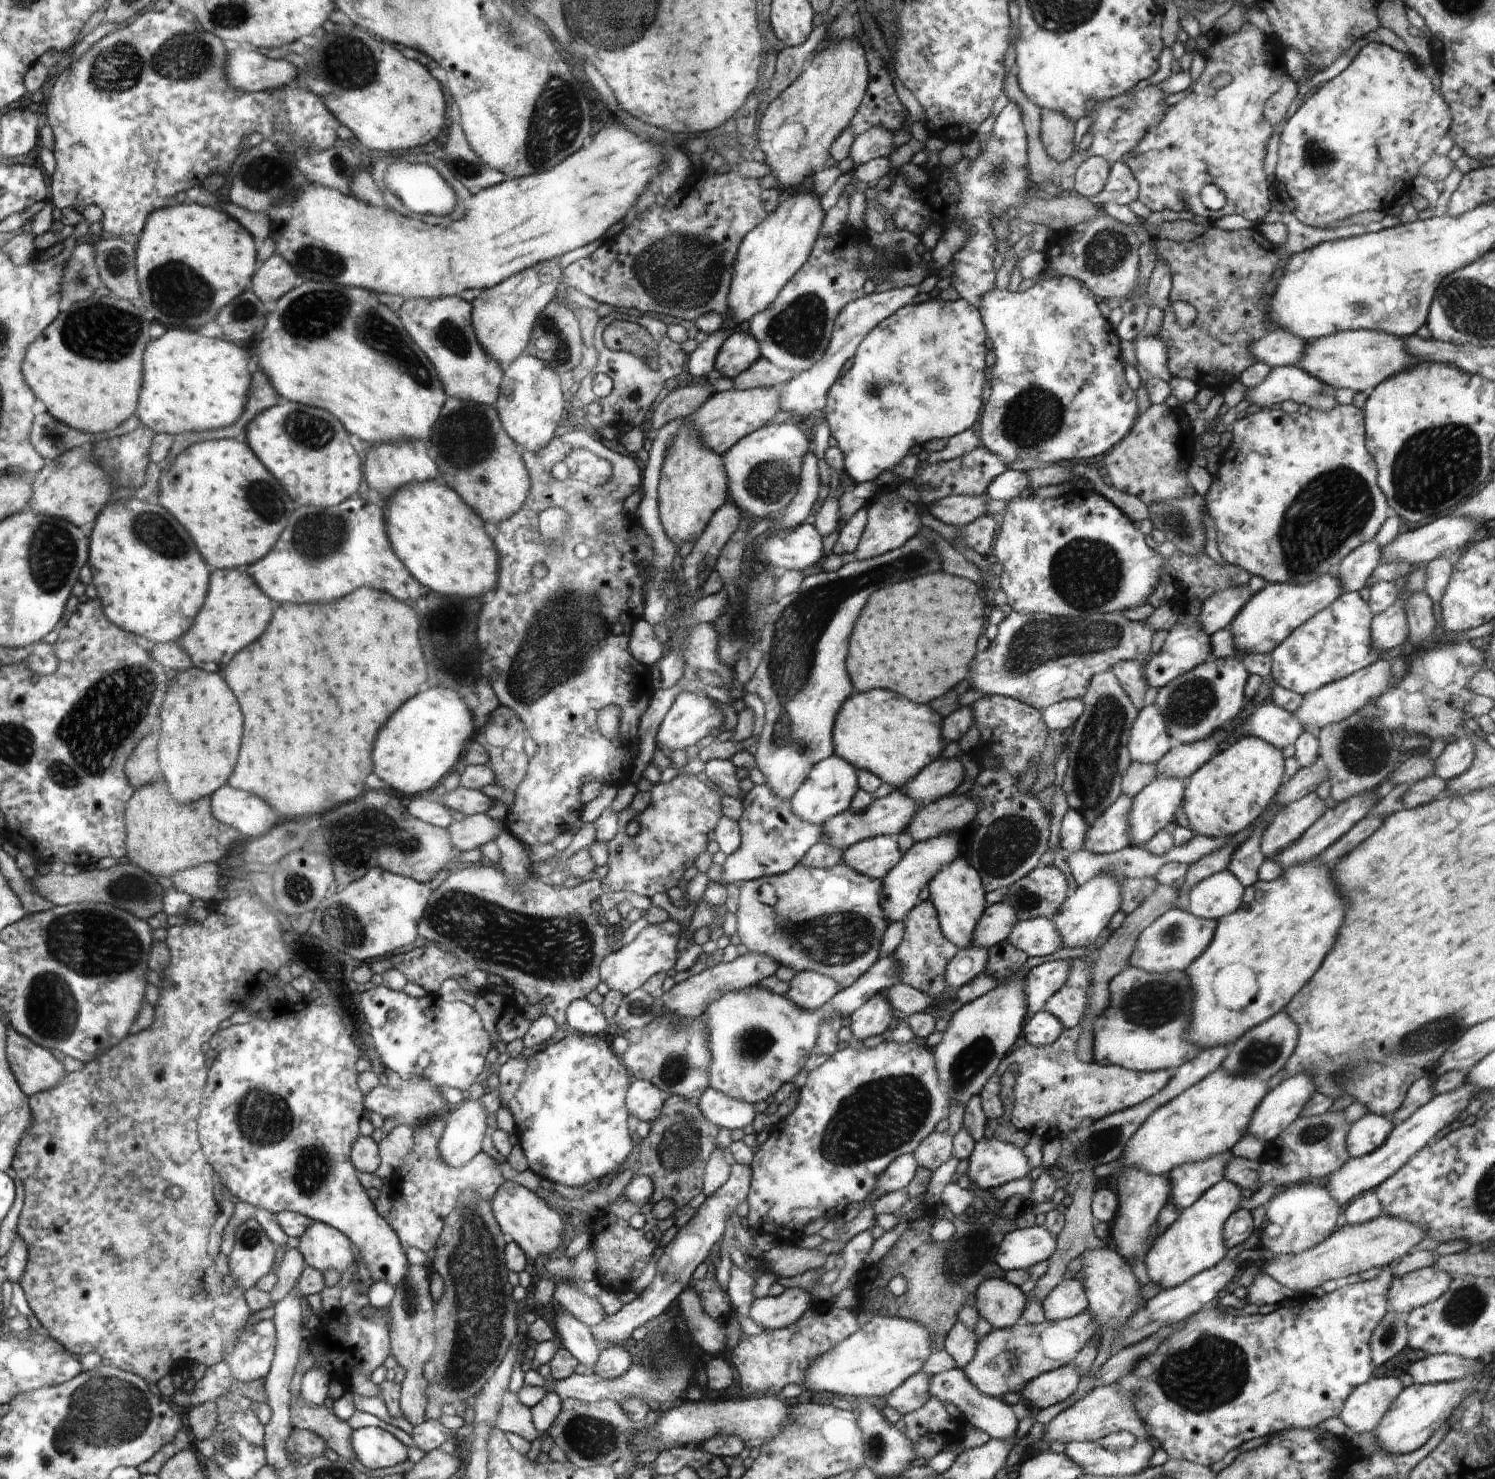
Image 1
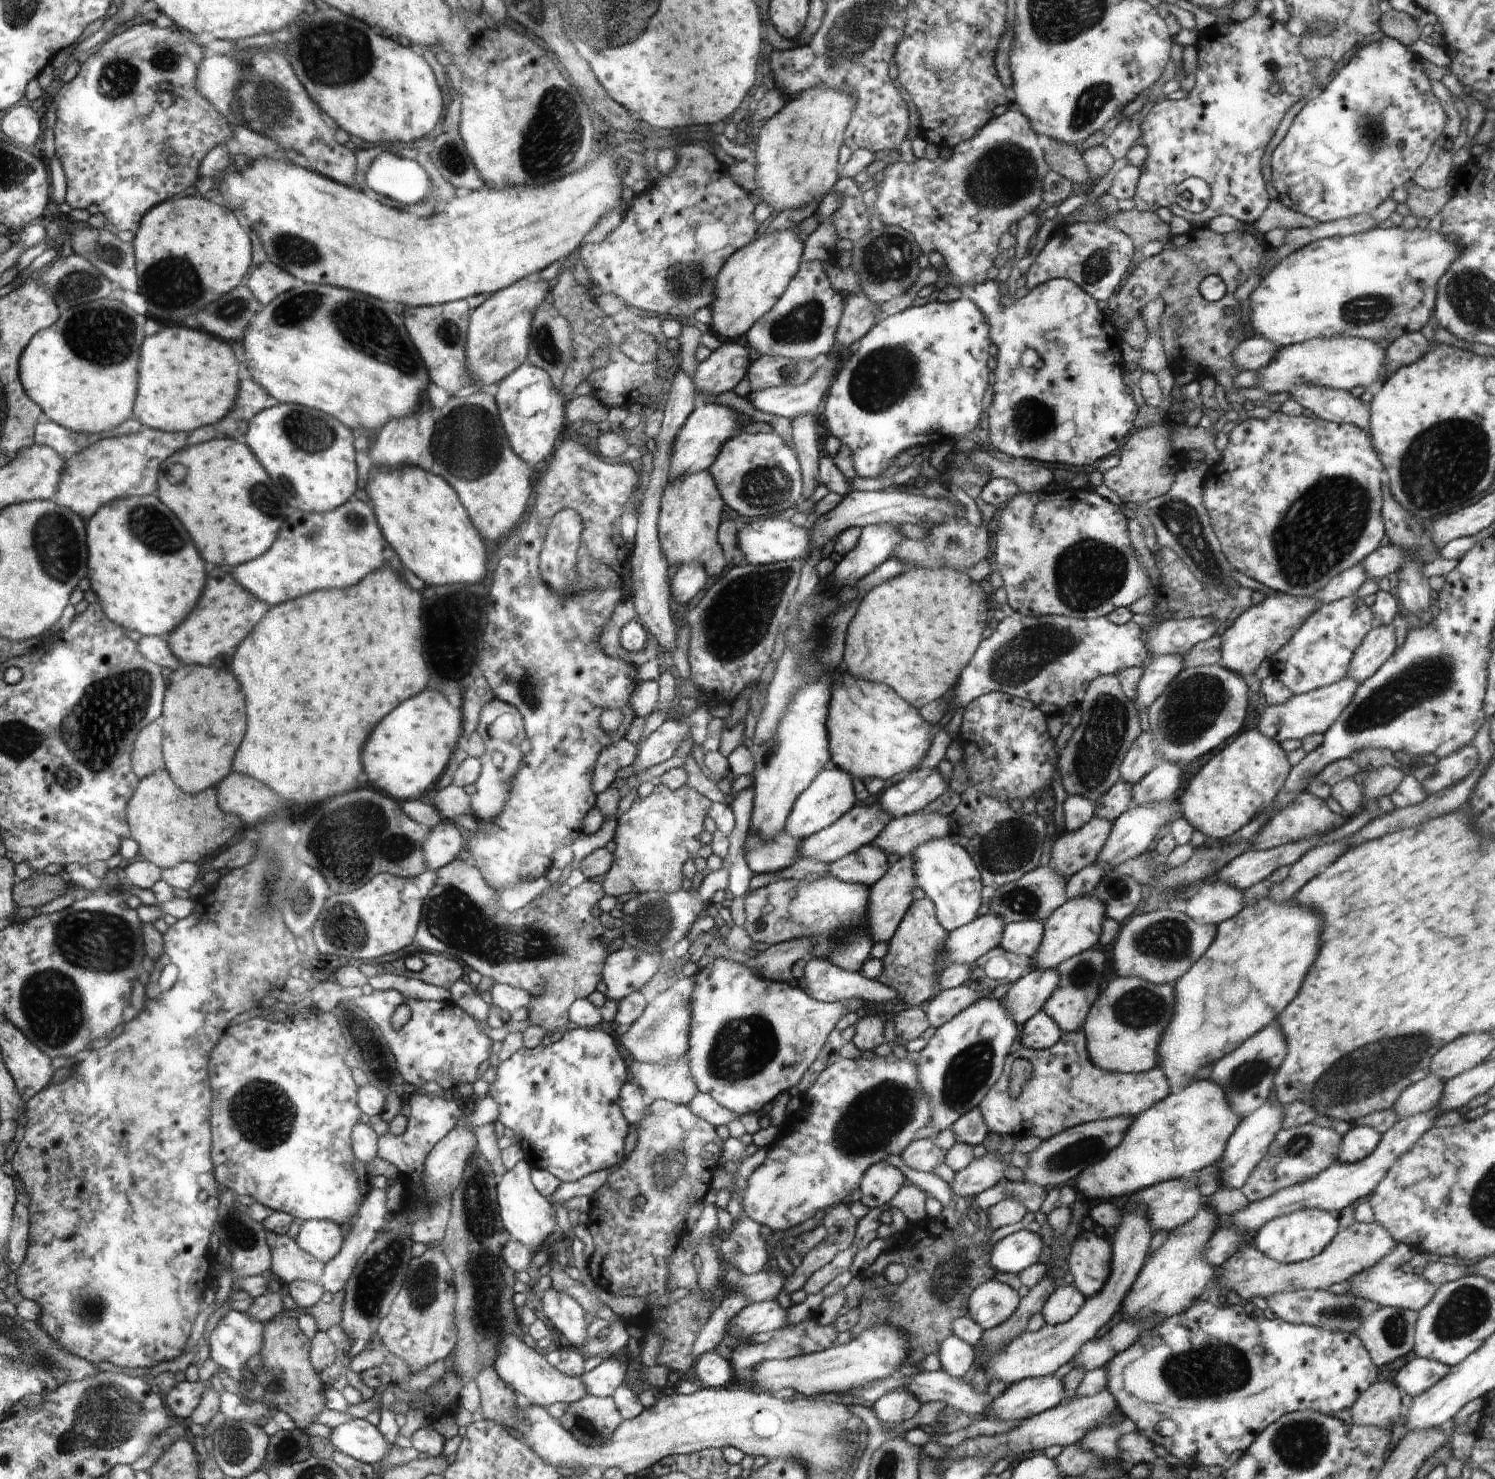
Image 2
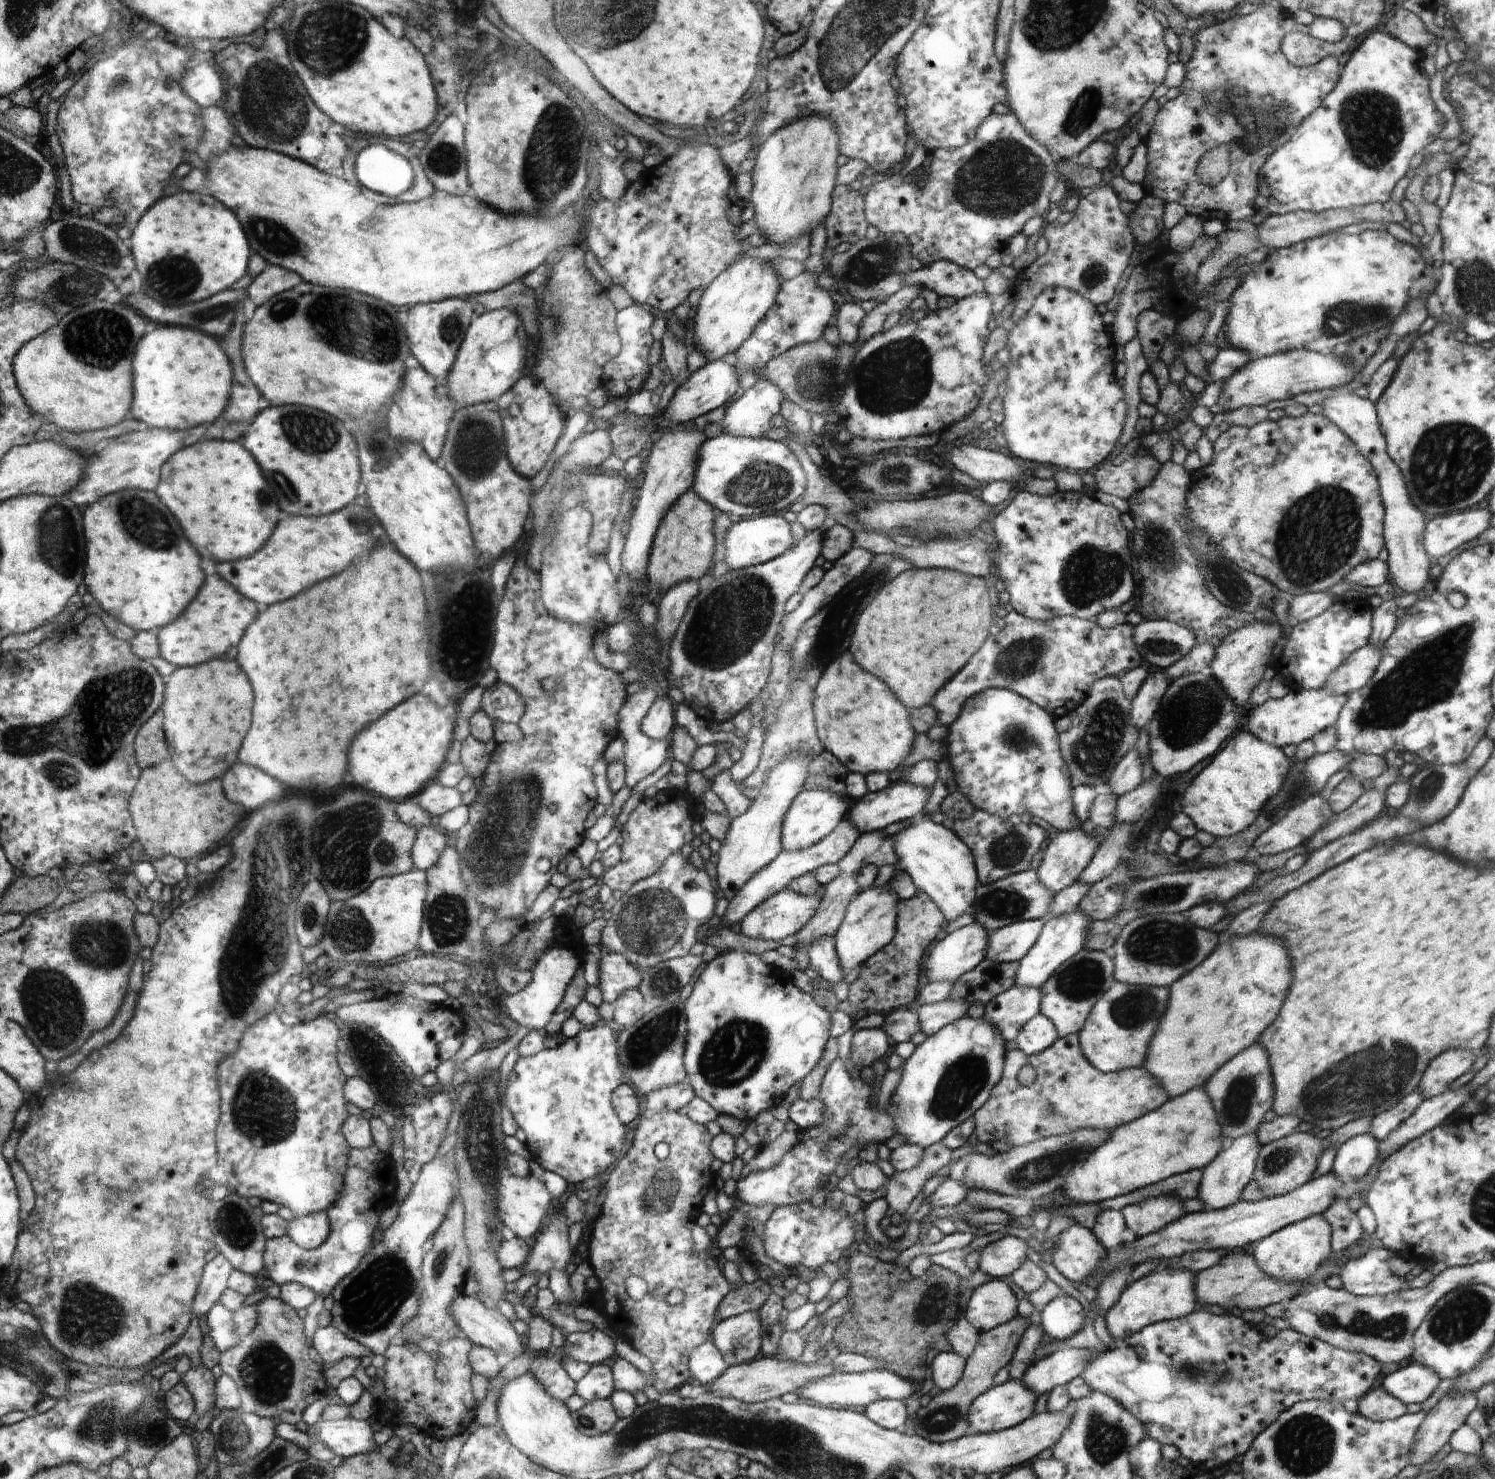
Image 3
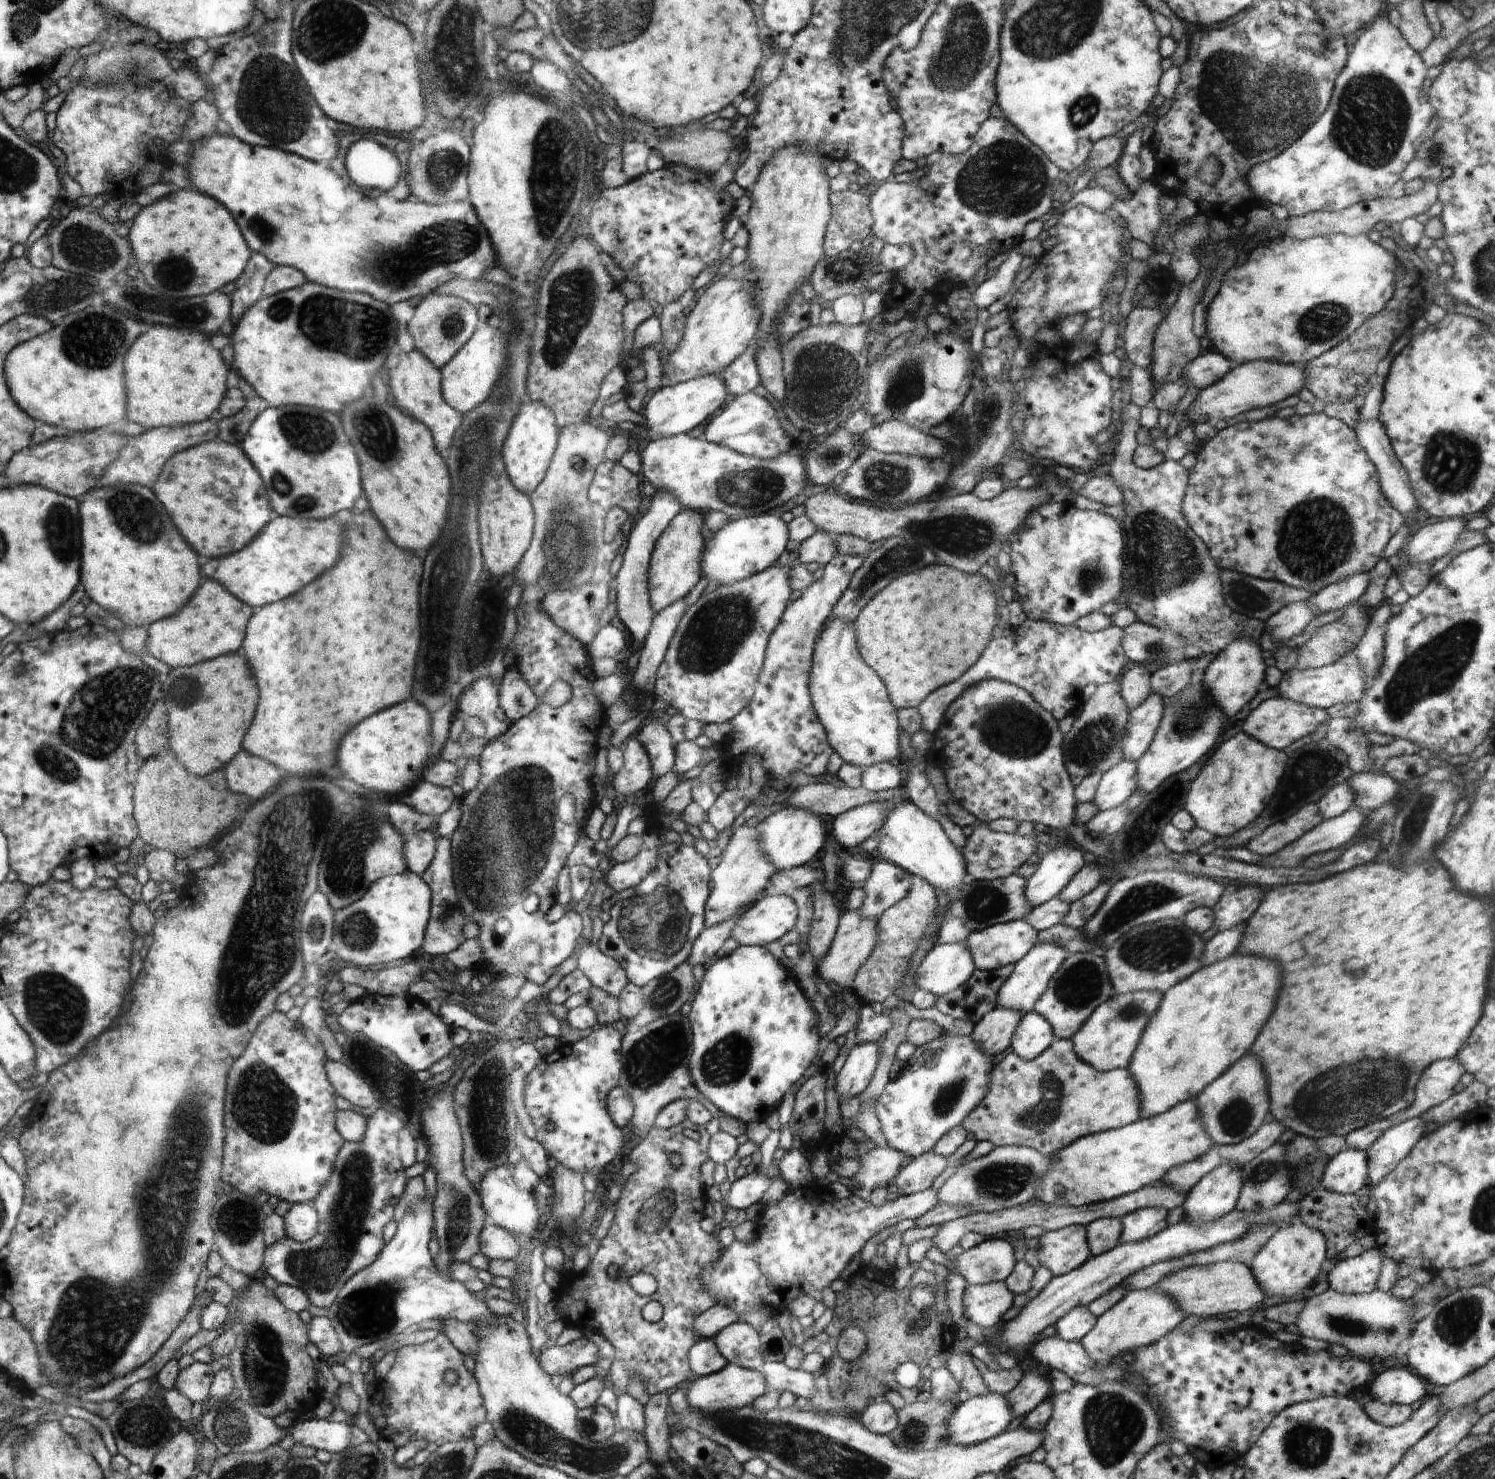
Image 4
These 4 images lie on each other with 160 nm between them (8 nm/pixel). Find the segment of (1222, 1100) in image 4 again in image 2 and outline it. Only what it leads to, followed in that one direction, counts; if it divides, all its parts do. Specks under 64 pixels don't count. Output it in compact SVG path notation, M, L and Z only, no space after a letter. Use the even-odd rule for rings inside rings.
M1274 1020L1213 1065L1209 1080L1222 1086L1228 1098L1228 1104L1232 1106L1232 1112L1240 1118L1240 1121L1266 1102L1270 1096L1276 1072L1282 1066L1287 1052L1288 1046L1284 1042L1280 1026Z

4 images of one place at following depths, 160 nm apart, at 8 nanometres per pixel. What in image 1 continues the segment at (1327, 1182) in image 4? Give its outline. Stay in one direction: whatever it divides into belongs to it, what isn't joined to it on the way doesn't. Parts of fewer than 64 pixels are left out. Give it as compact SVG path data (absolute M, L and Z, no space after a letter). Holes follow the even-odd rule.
M1367 1113L1349 1126L1347 1151L1349 1158L1370 1154L1384 1144L1390 1131L1392 1121L1388 1117Z

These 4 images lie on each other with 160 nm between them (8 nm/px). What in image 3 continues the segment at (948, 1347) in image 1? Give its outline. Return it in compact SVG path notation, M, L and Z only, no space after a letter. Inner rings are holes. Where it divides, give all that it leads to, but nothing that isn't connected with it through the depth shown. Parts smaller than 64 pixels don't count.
M954 1350L937 1352L933 1361L930 1362L933 1372L930 1386L937 1386L943 1391L953 1388L964 1376L966 1362L968 1360L956 1354Z

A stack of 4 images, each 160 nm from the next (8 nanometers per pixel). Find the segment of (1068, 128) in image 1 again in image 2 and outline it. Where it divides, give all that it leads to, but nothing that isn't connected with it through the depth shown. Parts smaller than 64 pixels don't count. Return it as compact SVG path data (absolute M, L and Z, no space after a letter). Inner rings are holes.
M1052 138L1050 146L1043 150L1050 171L1068 178L1072 183L1089 183L1088 170L1082 161L1083 154L1076 145L1058 142Z

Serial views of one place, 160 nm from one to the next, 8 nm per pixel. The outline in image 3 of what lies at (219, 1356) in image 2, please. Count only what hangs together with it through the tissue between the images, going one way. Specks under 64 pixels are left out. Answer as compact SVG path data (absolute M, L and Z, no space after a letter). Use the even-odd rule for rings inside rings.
M218 1302L205 1317L209 1328L208 1334L222 1355L232 1350L240 1342L233 1320L233 1313Z

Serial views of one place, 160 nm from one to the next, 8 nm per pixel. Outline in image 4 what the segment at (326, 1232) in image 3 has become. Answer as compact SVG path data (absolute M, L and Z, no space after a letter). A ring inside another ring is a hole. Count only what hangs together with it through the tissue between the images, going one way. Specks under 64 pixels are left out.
M302 1203L291 1206L290 1210L283 1216L283 1223L286 1238L305 1243L312 1240L319 1232L322 1220L320 1220L318 1210L313 1204Z

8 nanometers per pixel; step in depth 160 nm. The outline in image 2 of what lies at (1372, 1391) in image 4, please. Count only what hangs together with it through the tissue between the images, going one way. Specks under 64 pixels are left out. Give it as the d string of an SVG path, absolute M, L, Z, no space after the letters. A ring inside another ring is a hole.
M1416 1357L1400 1368L1398 1374L1394 1376L1393 1382L1403 1395L1414 1398L1445 1378L1450 1368L1444 1362Z

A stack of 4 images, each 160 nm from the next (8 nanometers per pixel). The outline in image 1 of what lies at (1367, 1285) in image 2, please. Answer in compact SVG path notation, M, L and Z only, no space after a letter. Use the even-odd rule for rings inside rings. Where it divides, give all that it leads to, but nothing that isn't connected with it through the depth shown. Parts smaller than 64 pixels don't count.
M1434 1266L1415 1270L1403 1277L1394 1276L1387 1290L1389 1308L1408 1314L1413 1308L1438 1300L1448 1290L1451 1278Z

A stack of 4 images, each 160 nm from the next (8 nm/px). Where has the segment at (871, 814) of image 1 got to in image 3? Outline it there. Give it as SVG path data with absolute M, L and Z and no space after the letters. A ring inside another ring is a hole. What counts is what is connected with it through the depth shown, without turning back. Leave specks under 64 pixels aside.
M845 817L839 823L839 826L836 826L836 829L832 830L831 834L828 834L828 837L825 837L823 841L818 842L815 846L810 846L805 850L783 850L771 865L764 866L763 870L760 870L739 893L735 894L722 918L721 924L711 929L708 933L718 931L720 928L731 929L734 924L743 922L744 918L747 918L748 914L751 914L752 910L755 910L756 906L760 906L766 898L771 898L772 894L777 894L780 893L780 890L787 889L793 879L812 873L814 870L819 869L820 866L837 864L842 861L851 852L854 842L860 838L860 835L861 833L856 830L856 826Z

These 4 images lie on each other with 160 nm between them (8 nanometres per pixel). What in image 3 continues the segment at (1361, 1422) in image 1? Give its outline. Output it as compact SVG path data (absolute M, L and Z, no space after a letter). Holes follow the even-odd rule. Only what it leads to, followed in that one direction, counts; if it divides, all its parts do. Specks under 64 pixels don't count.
M1378 1383L1359 1400L1357 1413L1372 1421L1384 1421L1407 1414L1406 1407L1404 1402L1398 1400L1396 1396L1388 1394Z

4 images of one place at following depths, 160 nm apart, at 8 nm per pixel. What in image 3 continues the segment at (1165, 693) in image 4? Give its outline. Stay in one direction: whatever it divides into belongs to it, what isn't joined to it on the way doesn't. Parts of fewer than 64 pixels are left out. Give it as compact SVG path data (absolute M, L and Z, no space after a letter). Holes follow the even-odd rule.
M1196 644L1179 662L1164 669L1164 674L1172 680L1194 672L1207 672L1214 660L1215 650L1212 644Z

